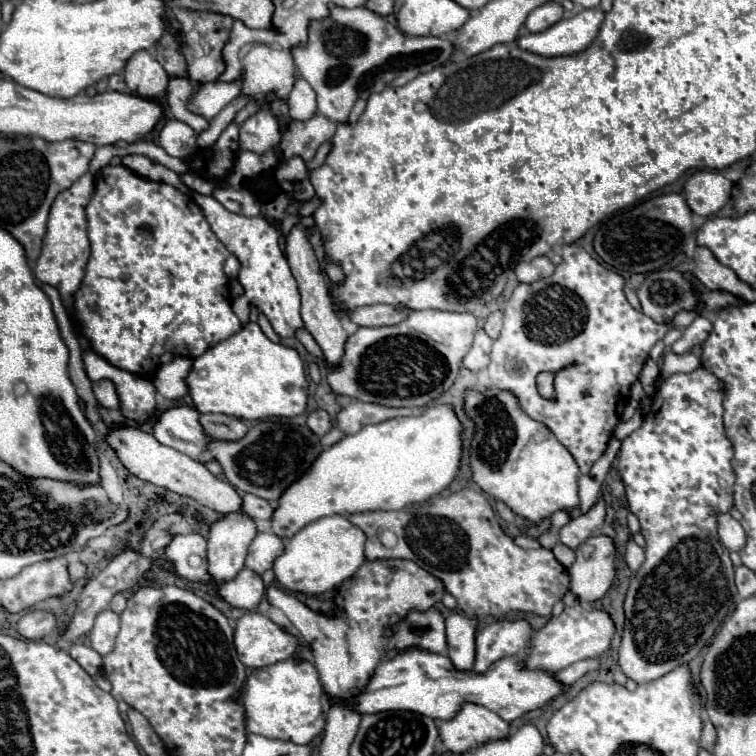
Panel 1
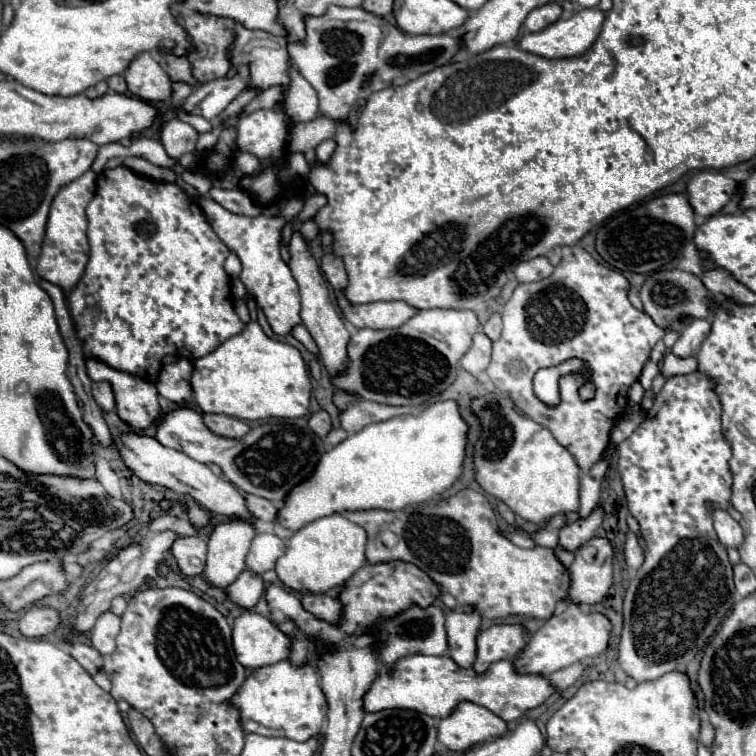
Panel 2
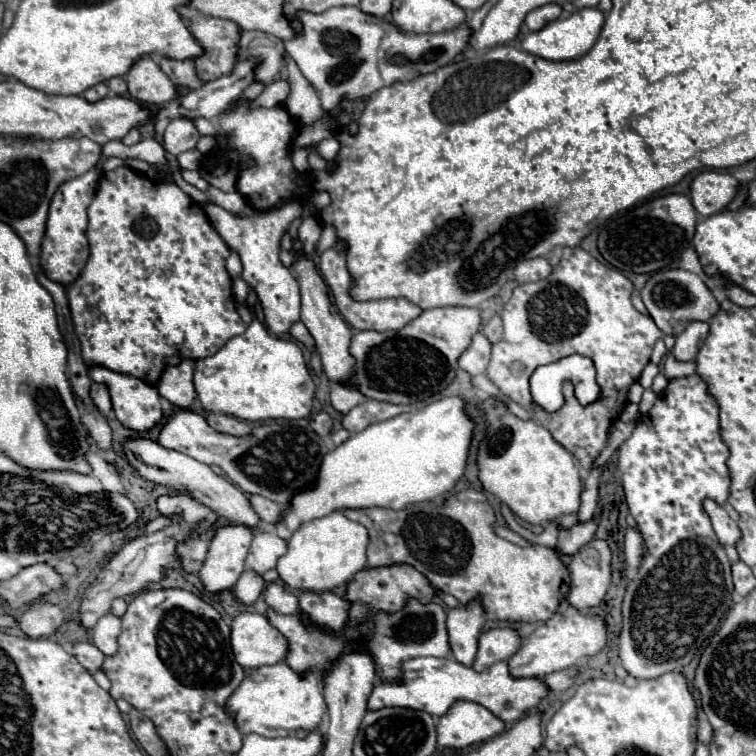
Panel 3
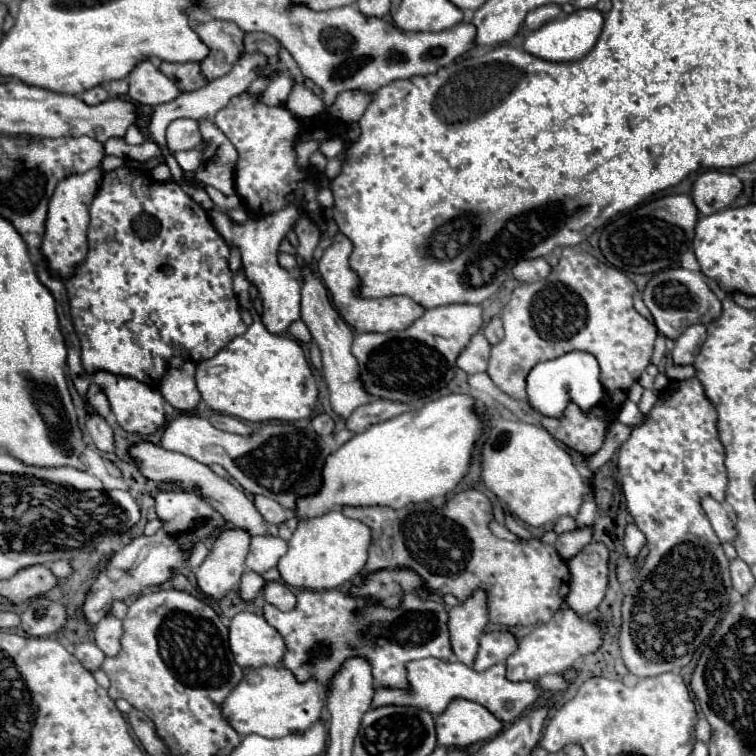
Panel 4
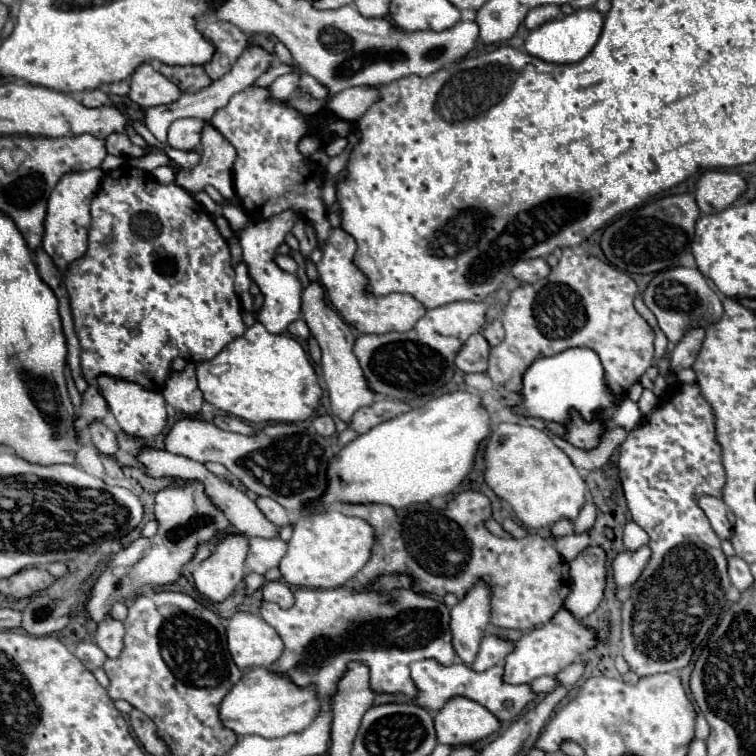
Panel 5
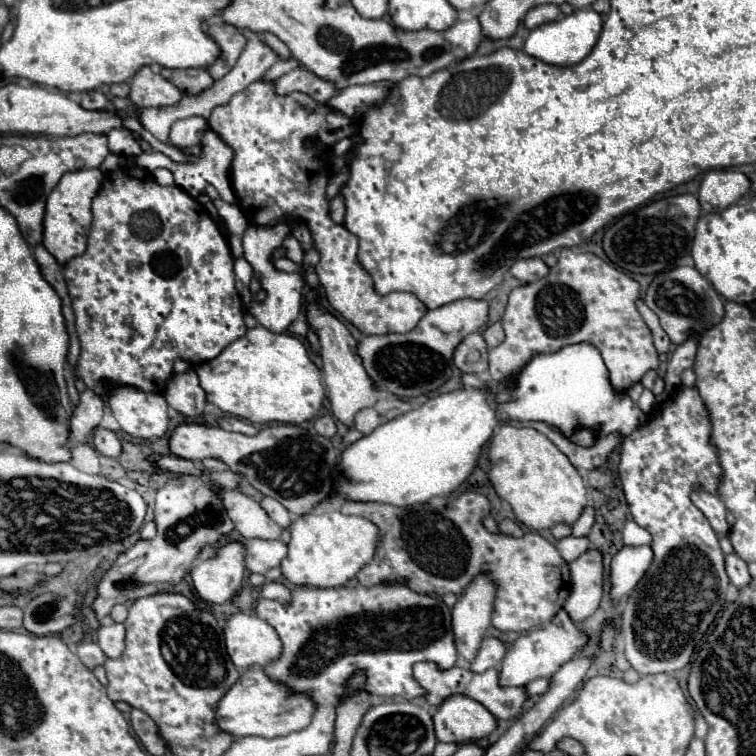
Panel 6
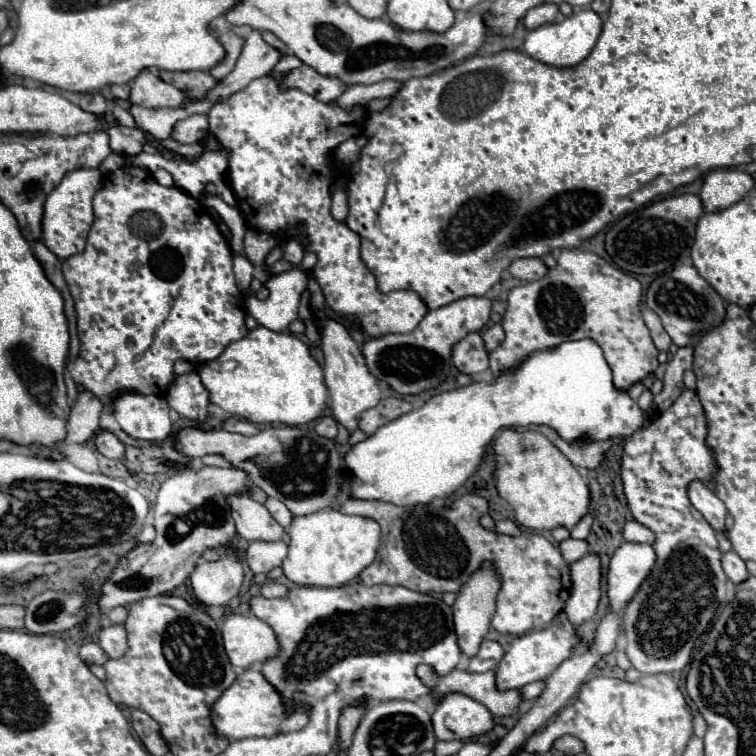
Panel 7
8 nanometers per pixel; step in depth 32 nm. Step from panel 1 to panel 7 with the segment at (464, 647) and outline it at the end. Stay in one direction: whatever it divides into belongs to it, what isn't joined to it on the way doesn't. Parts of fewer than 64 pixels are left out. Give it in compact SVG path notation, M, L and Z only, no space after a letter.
M486 562L478 572L472 574L472 578L462 586L462 590L458 592L458 598L452 606L454 610L454 628L456 628L456 636L458 636L458 644L460 650L466 658L476 656L488 628L490 628L490 620L492 614L496 610L496 594L500 590L500 580L492 570L492 564Z

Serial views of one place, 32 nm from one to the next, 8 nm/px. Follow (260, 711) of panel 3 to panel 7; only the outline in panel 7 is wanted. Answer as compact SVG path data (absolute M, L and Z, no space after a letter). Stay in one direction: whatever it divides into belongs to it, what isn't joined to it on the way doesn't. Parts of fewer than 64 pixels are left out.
M256 668L244 670L236 682L216 700L212 706L212 724L216 728L218 736L228 736L230 740L250 738L250 736L276 736L280 732L294 732L308 724L310 708L304 702L294 702L292 710L284 704L284 698L268 680L264 680L264 674Z

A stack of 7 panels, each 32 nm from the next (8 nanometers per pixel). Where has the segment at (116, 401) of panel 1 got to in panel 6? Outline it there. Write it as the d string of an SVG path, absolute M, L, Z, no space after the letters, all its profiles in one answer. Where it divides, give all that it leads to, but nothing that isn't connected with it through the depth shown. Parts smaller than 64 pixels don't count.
M86 388L82 394L80 394L80 404L76 406L74 414L72 414L72 420L70 420L70 430L72 430L72 436L70 440L72 442L84 442L92 428L96 428L104 416L104 400L92 390L92 388Z

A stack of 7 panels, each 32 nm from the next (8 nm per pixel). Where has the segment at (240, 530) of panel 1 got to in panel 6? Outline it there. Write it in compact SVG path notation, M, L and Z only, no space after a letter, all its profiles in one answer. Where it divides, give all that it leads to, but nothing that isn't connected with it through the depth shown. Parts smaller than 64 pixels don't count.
M230 540L216 550L216 556L200 562L192 570L192 582L202 600L222 604L230 600L244 580L246 544Z

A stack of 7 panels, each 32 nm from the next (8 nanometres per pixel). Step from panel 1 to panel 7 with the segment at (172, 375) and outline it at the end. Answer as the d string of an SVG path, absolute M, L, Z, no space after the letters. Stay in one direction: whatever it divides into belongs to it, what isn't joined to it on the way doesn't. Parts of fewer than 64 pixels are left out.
M188 372L182 376L176 376L176 380L168 386L166 392L168 404L184 418L192 420L206 420L208 412L208 390L200 386L200 376L196 372Z

